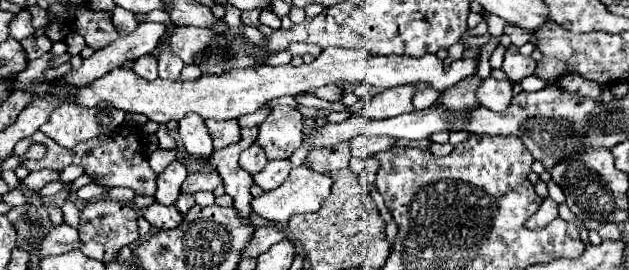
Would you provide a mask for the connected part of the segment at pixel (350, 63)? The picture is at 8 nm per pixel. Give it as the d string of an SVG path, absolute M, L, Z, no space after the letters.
M328 48L312 64L258 66L258 68L246 68L246 70L230 70L220 76L202 76L196 82L184 82L184 80L174 82L174 80L162 80L162 78L148 82L140 78L134 70L120 66L104 74L102 78L96 78L96 82L90 82L88 86L80 88L80 94L72 98L72 104L94 108L100 102L108 102L126 114L144 114L148 120L154 120L158 124L180 120L188 112L196 112L204 120L208 118L228 120L228 118L238 118L242 114L256 112L268 100L274 100L280 96L296 96L300 92L310 92L312 88L320 88L326 84L366 82L376 90L388 90L394 86L424 82L430 88L442 92L454 86L456 82L460 82L462 78L472 76L476 72L478 72L478 64L472 62L472 58L458 58L454 62L440 60L436 54L424 54L422 58L396 58L396 56L362 58L362 50Z

